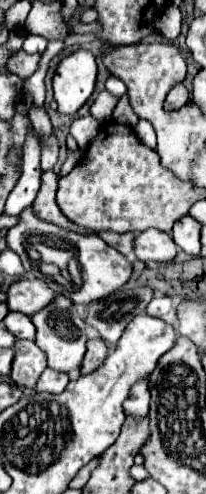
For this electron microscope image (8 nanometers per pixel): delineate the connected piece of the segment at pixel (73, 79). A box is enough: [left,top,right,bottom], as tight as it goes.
[54,50,96,116]

